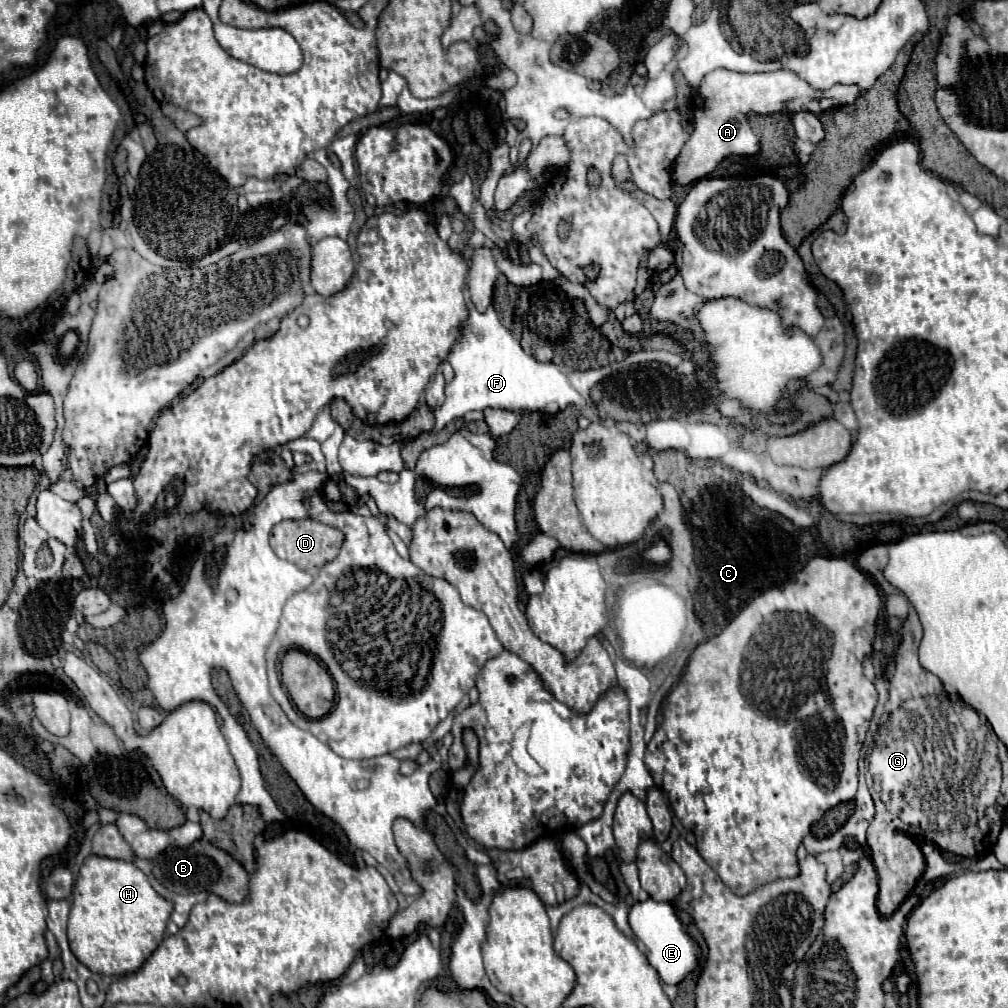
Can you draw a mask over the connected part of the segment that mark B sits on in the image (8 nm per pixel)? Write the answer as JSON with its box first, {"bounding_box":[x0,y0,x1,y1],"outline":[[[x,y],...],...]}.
{"bounding_box":[151,838,249,902],"outline":[[[205,838],[193,842],[187,848],[179,848],[179,846],[167,848],[165,852],[157,854],[151,860],[151,864],[153,864],[151,874],[167,890],[177,892],[177,894],[195,894],[199,890],[205,890],[205,892],[221,896],[227,902],[243,902],[247,898],[247,892],[249,892],[249,888],[247,888],[249,874],[245,872],[245,868],[235,858],[231,858],[227,852],[213,846]]]}

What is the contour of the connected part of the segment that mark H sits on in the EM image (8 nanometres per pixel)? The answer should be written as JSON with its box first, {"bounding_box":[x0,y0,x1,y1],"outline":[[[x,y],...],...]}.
{"bounding_box":[69,854,173,976],"outline":[[[91,854],[89,858],[85,858],[73,888],[73,906],[69,914],[71,952],[77,956],[79,962],[83,962],[89,970],[97,974],[103,974],[103,976],[133,974],[161,944],[171,912],[173,912],[173,904],[153,890],[147,876],[133,862],[101,858]]]}

